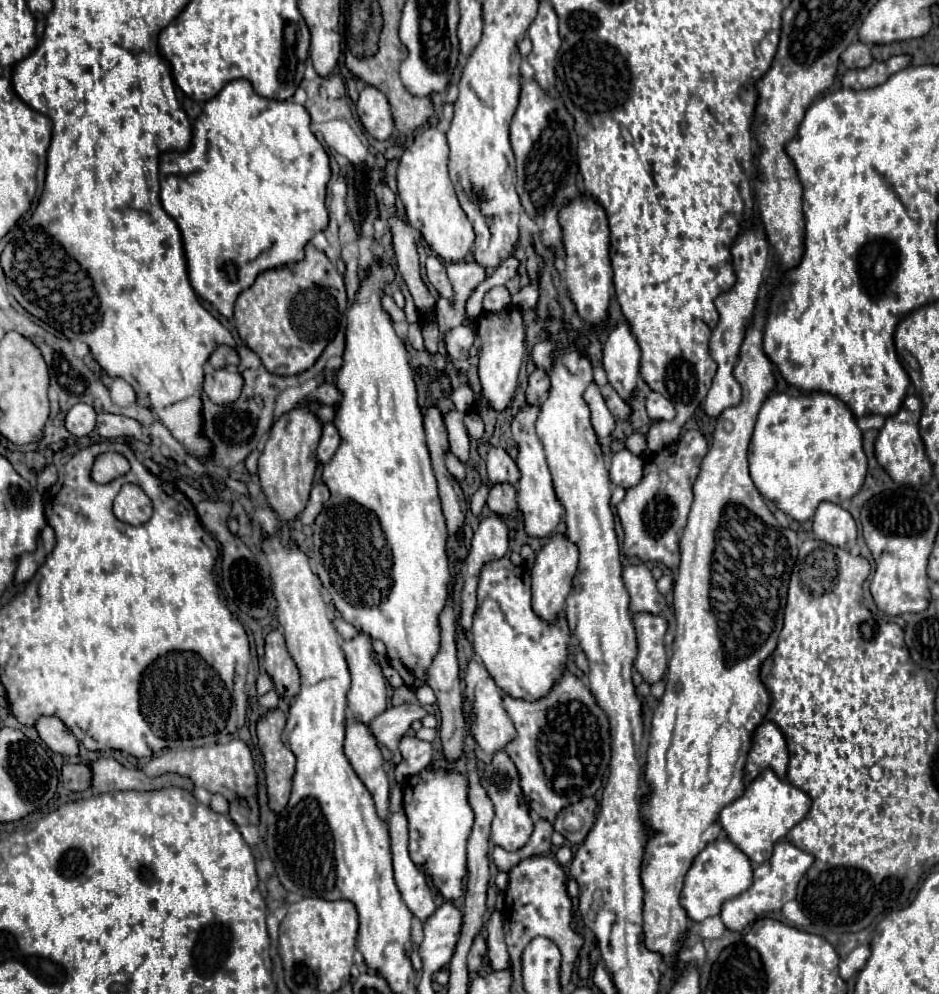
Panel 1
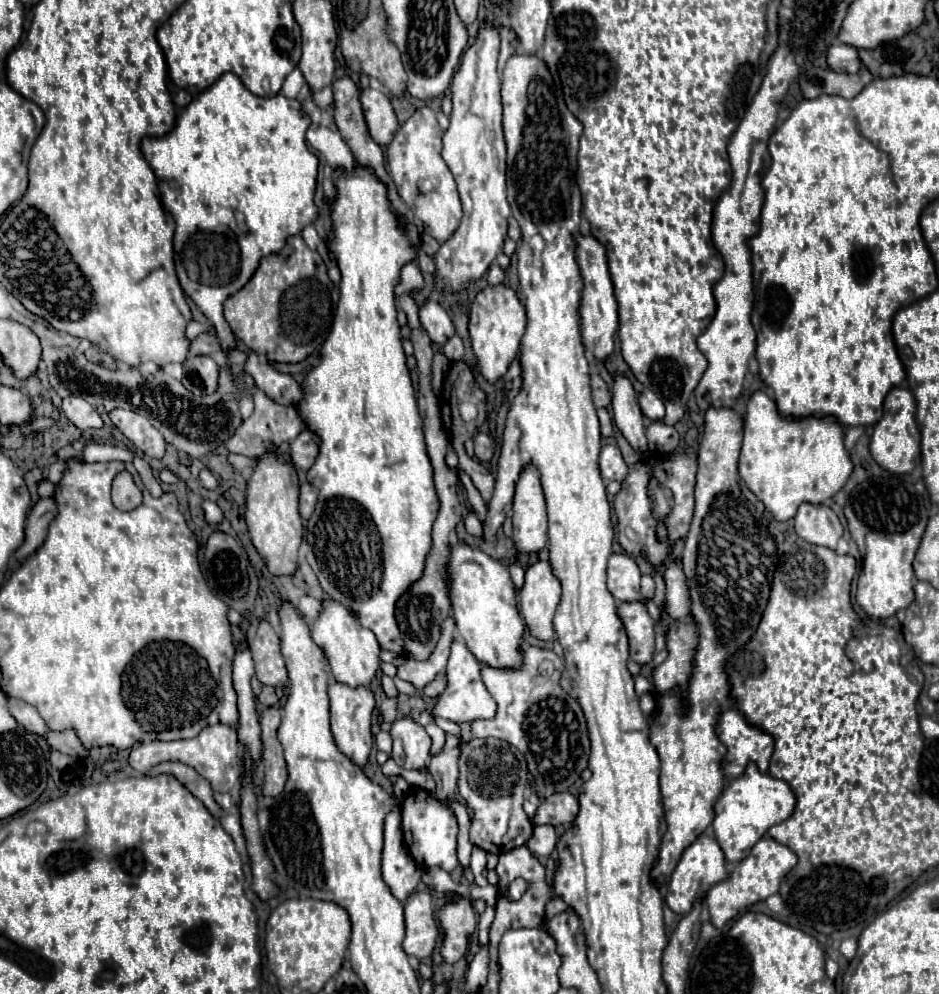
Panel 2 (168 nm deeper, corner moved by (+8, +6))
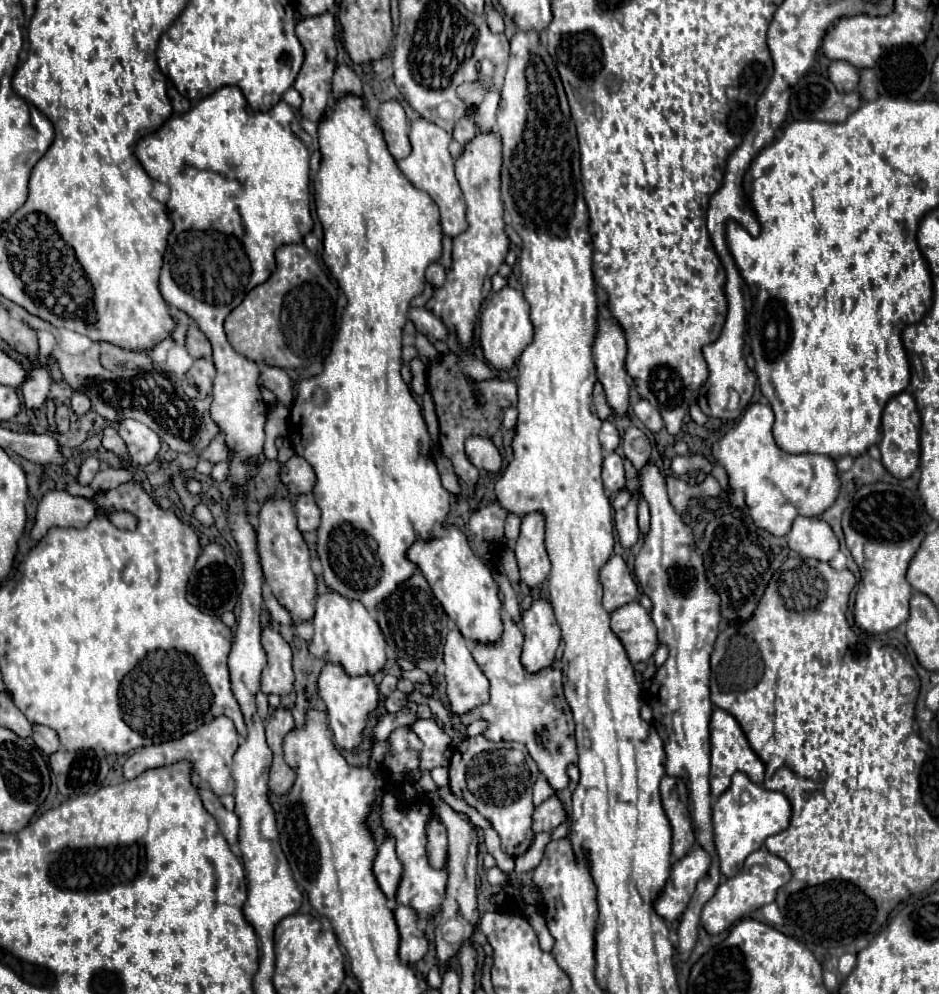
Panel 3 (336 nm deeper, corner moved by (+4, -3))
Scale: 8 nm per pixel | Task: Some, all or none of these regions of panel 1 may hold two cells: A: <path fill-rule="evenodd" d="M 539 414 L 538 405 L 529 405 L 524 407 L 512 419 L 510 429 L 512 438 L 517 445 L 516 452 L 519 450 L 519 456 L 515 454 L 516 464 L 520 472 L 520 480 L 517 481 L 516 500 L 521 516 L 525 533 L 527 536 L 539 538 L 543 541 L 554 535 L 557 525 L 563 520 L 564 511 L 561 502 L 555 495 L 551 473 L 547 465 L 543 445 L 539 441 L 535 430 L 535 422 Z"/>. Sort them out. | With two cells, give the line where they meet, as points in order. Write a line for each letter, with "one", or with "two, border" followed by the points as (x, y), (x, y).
A: one

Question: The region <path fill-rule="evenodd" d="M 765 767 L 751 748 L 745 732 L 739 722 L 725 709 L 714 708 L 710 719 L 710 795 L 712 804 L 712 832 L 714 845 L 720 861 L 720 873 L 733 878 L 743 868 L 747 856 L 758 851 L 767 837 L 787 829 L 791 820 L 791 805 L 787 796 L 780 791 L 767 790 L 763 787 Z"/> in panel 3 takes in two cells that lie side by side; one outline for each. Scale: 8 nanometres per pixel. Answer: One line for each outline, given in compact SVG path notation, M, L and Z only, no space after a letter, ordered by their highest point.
M714 708L710 719L710 795L716 799L731 785L731 776L742 771L757 785L762 785L765 767L751 748L745 732L740 728L739 722L725 709Z
M735 772L731 785L712 804L712 832L720 861L720 873L733 878L743 868L747 856L758 851L767 837L787 829L791 820L791 805L780 791L767 790L752 782L746 773Z

